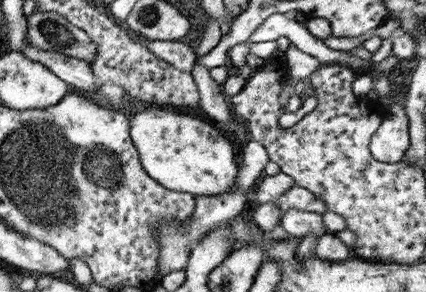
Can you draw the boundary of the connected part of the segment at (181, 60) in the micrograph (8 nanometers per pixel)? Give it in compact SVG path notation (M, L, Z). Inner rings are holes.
M127 29L127 35L133 41L143 42L147 49L159 59L169 63L180 71L190 73L195 62L196 55L191 48L181 41L153 41L139 36Z

